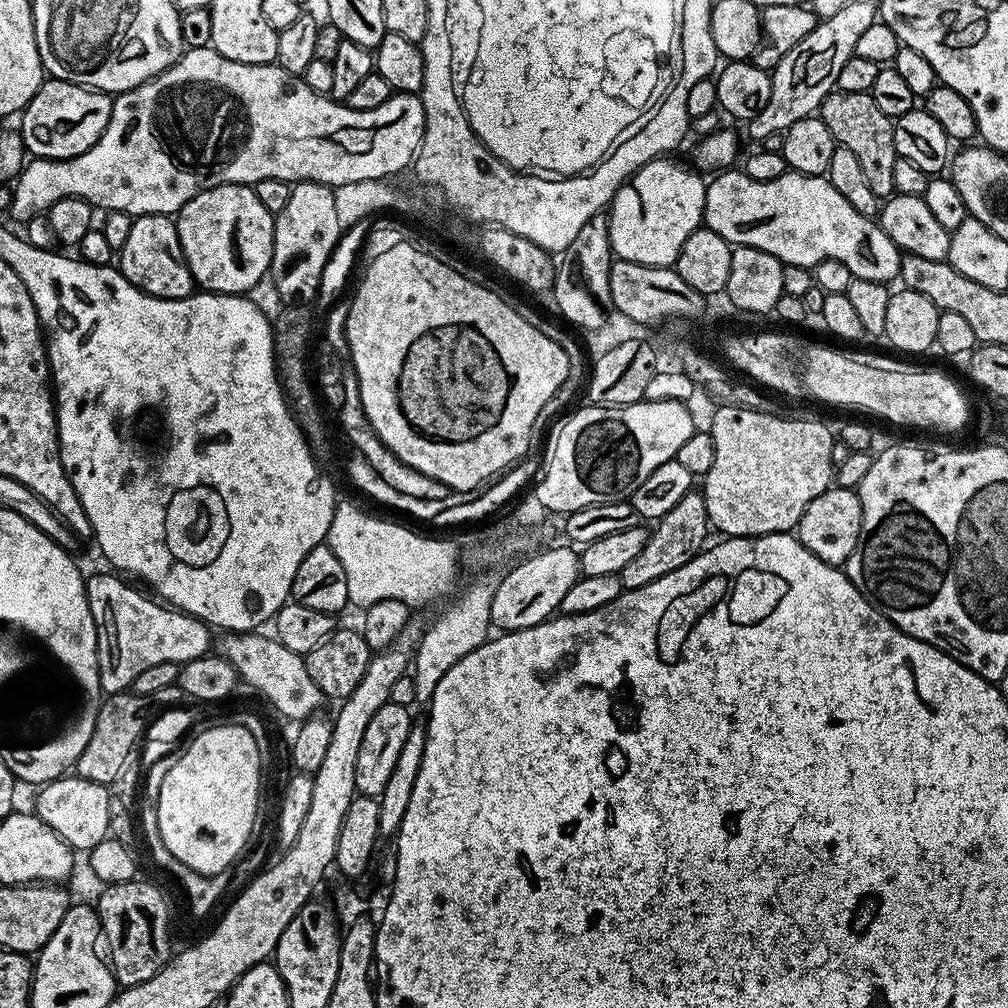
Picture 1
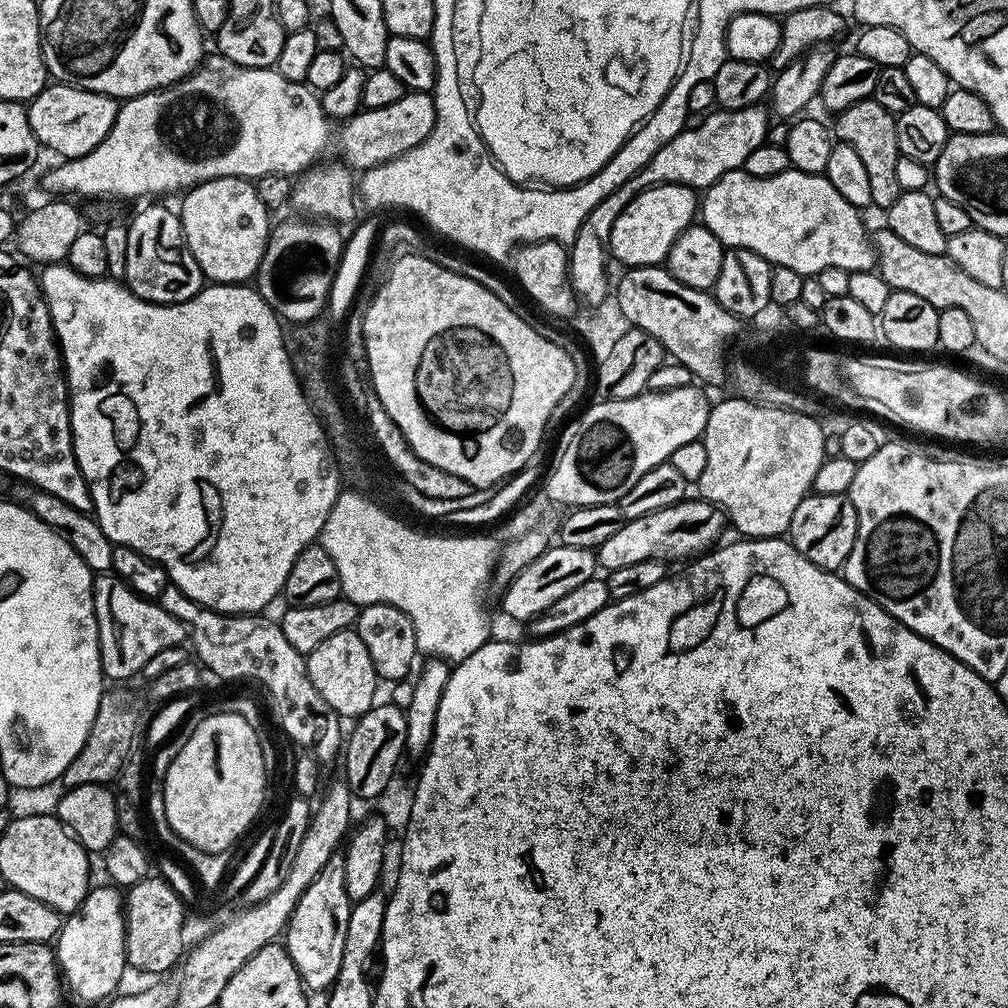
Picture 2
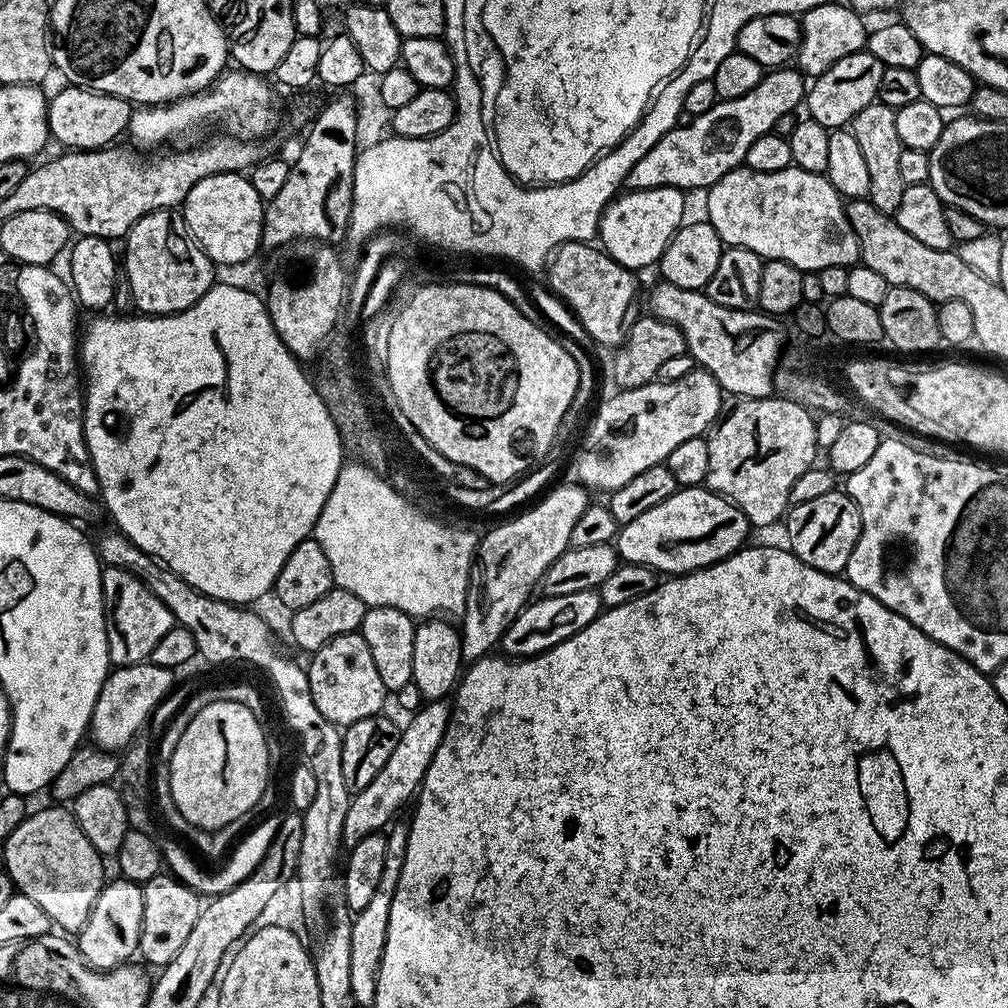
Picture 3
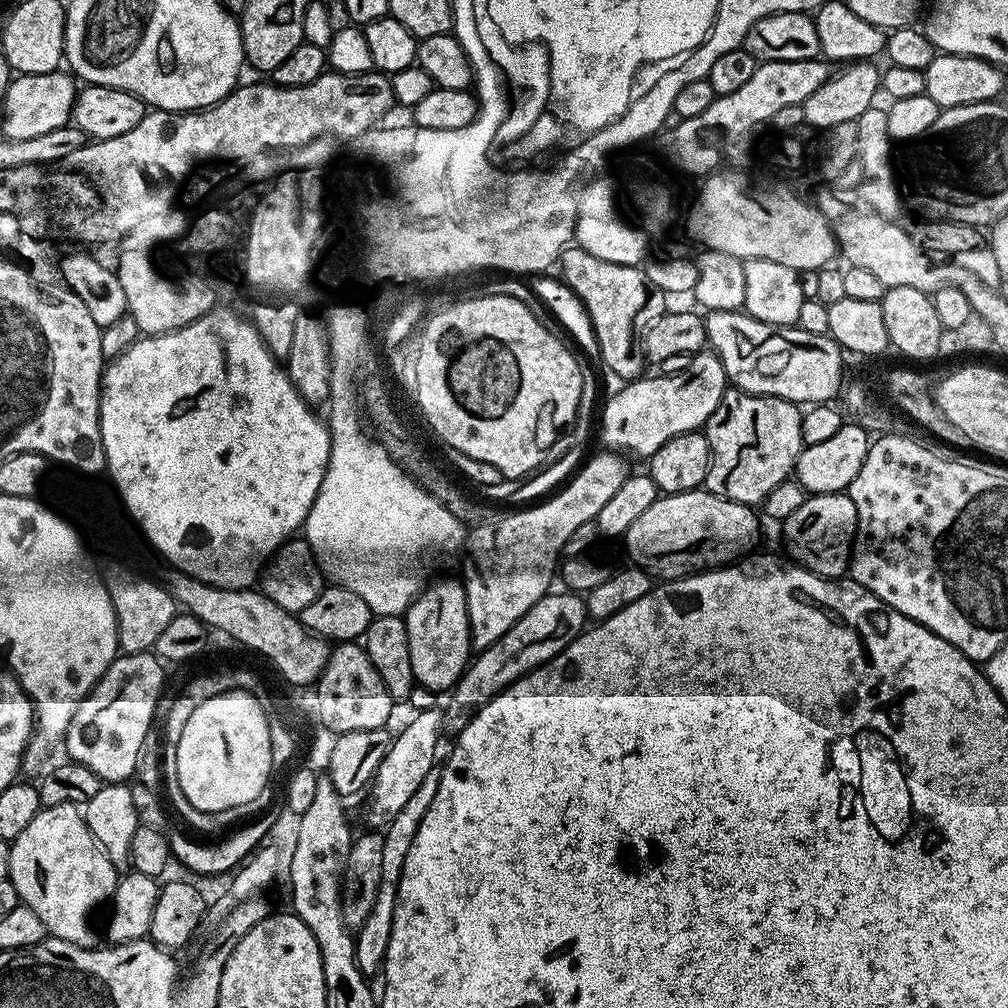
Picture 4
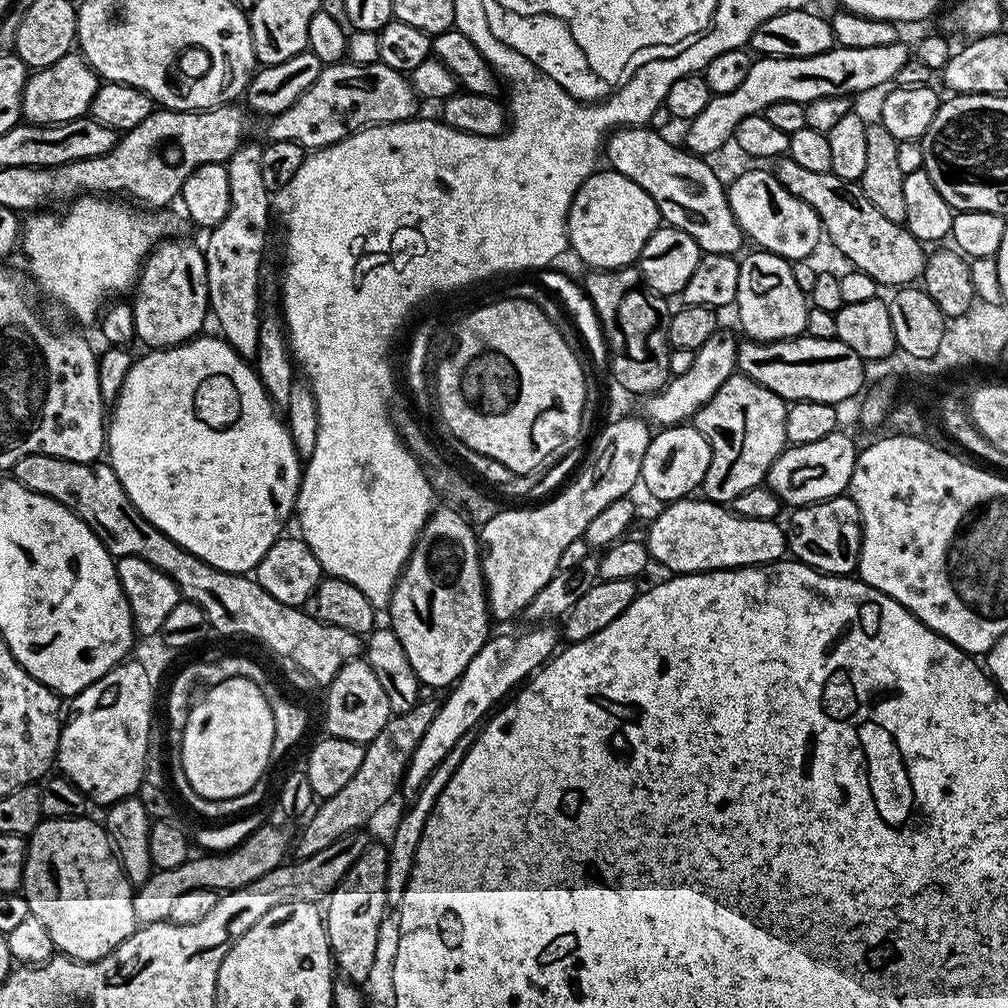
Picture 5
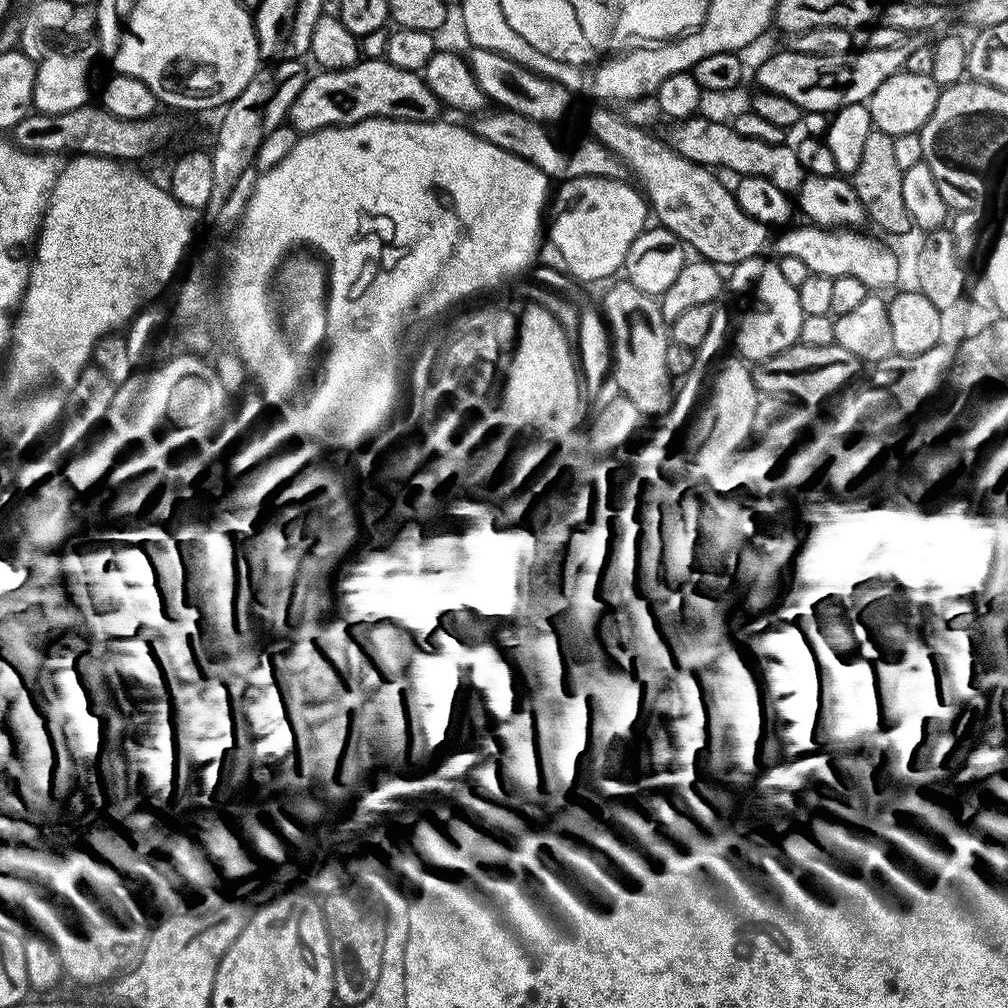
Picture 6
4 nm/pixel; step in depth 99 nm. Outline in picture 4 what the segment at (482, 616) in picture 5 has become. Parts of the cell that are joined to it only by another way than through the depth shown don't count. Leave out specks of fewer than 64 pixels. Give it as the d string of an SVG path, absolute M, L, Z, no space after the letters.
M459 579L434 580L416 597L403 618L410 638L410 666L414 666L417 685L432 692L444 692L447 688L455 689L456 681L470 663L472 635L463 583Z

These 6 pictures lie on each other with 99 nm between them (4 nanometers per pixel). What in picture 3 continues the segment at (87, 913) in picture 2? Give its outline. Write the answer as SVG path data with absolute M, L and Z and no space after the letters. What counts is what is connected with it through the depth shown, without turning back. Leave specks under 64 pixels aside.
M109 879L98 894L88 915L88 921L78 933L78 947L82 958L91 968L107 970L127 964L137 955L142 934L144 889L132 880Z

